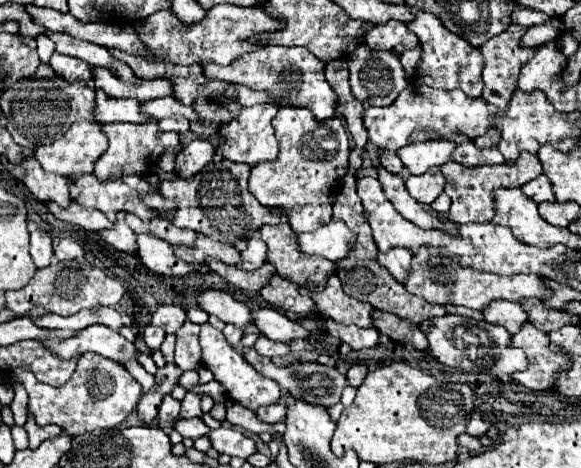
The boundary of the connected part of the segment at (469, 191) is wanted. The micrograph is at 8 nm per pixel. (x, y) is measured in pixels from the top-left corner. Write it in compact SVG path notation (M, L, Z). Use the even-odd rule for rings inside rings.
M521 153L515 163L503 163L503 165L479 165L479 167L465 167L455 161L447 161L441 165L441 173L445 177L445 193L451 197L451 209L449 217L455 223L485 223L493 217L493 201L491 193L497 187L521 187L523 183L531 181L531 177L537 177L541 173L541 161L533 153Z

